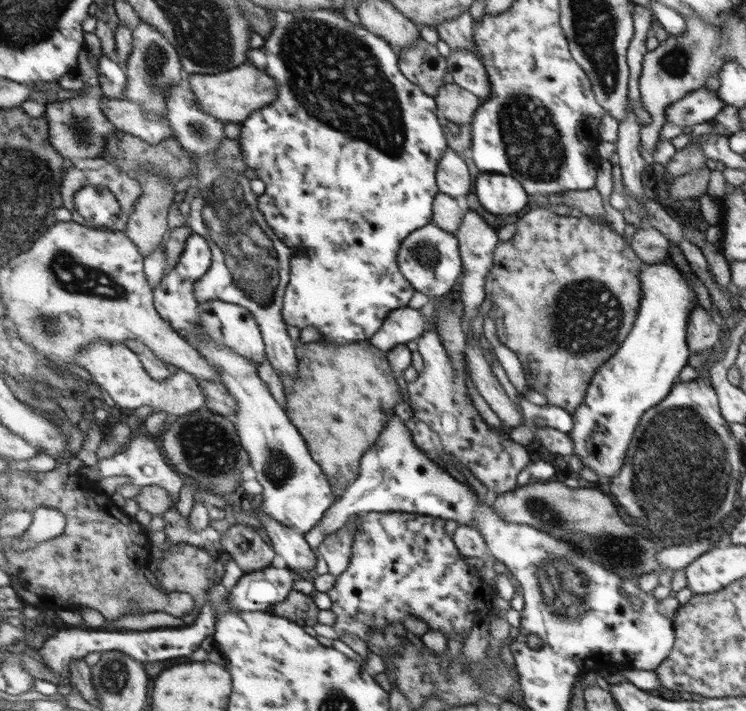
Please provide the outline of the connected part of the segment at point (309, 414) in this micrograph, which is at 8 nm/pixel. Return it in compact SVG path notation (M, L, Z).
M298 340L295 348L299 356L299 374L277 371L280 380L283 380L288 416L307 441L311 456L322 466L330 483L346 487L359 478L363 455L382 434L394 412L394 404L402 397L389 352L376 348L369 340L344 344L320 340L306 343Z

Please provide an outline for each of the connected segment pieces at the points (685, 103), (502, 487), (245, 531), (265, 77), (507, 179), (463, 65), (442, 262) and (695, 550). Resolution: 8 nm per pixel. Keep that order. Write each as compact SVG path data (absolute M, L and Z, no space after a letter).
M700 88L699 91L669 105L665 112L666 122L680 127L710 122L725 106L726 104L719 100L717 91Z
M429 329L416 339L424 369L416 380L407 382L413 414L409 420L403 420L404 426L410 430L414 444L442 468L460 464L490 492L497 495L512 492L519 486L520 472L526 470L530 462L526 446L516 444L508 435L498 434L498 430L484 422L472 404L464 372L456 371L450 354L446 354L446 348L440 344L441 338Z
M232 525L225 535L221 535L220 543L244 574L270 567L275 557L273 548L250 526Z
M248 62L233 71L216 75L208 75L207 73L185 75L185 78L188 85L191 86L192 92L195 93L203 112L215 116L224 124L241 123L256 111L274 103L279 92L276 79L272 79L272 76Z
M480 173L475 190L480 204L495 215L514 215L528 204L529 194L512 176Z
M452 51L450 57L447 58L447 72L454 77L454 83L474 93L475 96L478 96L482 101L491 98L491 85L487 76L487 71L482 62L469 51Z
M430 222L426 227L412 232L404 240L399 251L399 268L416 291L422 292L429 298L438 298L448 294L458 276L463 274L462 251L459 238L454 233L444 232L439 225Z
M707 539L688 544L669 544L658 553L659 568L674 572L686 569L693 560L708 552L710 545L712 542Z

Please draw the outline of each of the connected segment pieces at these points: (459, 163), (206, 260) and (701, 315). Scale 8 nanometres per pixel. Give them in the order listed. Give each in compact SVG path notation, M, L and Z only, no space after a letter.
M448 148L439 161L438 185L440 192L461 201L472 188L472 176L463 157L452 148Z
M192 233L186 244L184 252L180 255L176 266L166 274L162 283L155 288L155 301L159 312L172 325L176 332L179 332L184 339L190 342L191 346L196 345L198 334L188 335L190 327L200 326L199 332L206 333L216 343L222 343L236 351L238 355L250 359L258 366L266 358L266 342L263 340L263 332L259 322L250 310L242 305L232 304L231 301L206 300L202 303L194 295L194 284L200 280L203 270L210 264L211 248L203 236Z
M700 304L696 305L691 314L690 326L687 327L691 354L700 354L713 348L719 341L722 329L712 320L712 315L708 315Z

